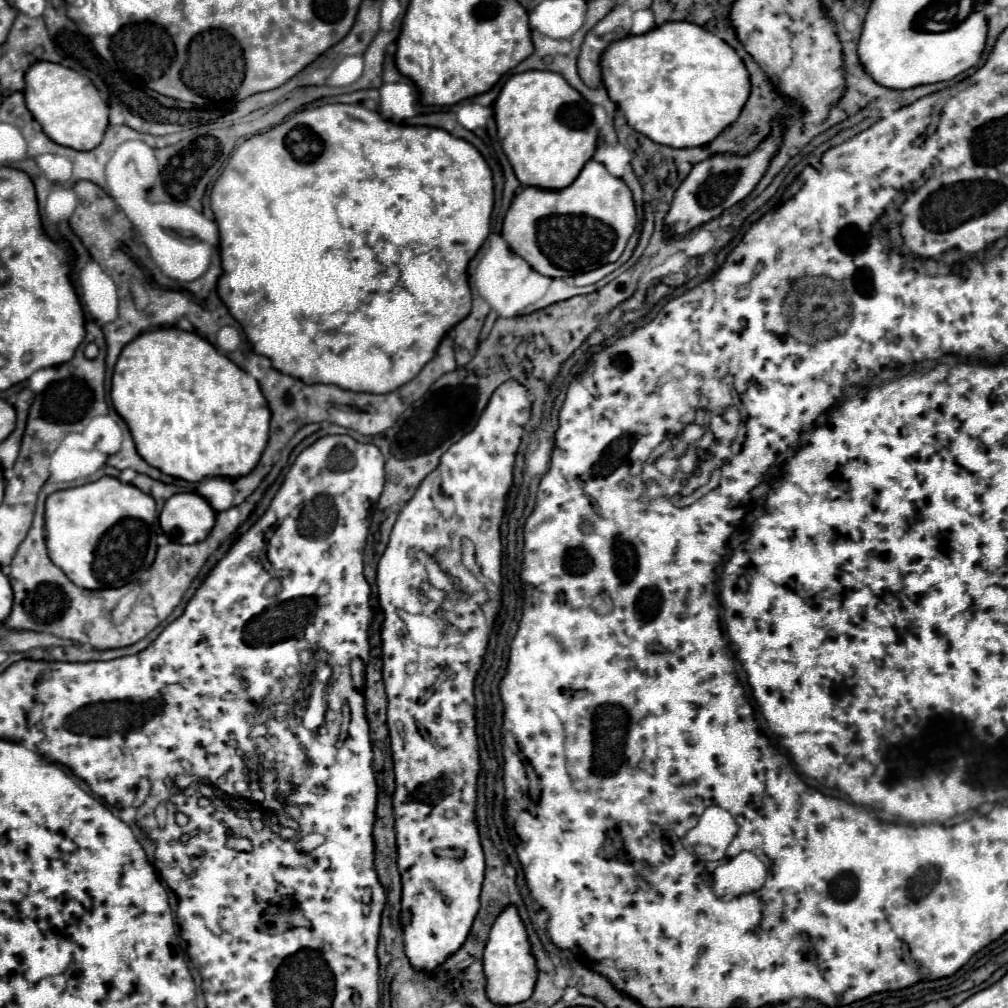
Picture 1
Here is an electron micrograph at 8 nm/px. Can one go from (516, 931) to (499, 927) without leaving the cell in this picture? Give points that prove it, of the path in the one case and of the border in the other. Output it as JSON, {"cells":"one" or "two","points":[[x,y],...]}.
{"cells":"one","points":[[509,926]]}

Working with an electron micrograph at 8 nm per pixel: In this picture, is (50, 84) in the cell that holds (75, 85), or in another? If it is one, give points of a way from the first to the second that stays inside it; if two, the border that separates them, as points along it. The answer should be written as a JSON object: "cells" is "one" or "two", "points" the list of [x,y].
{"cells":"one","points":[[62,86]]}

